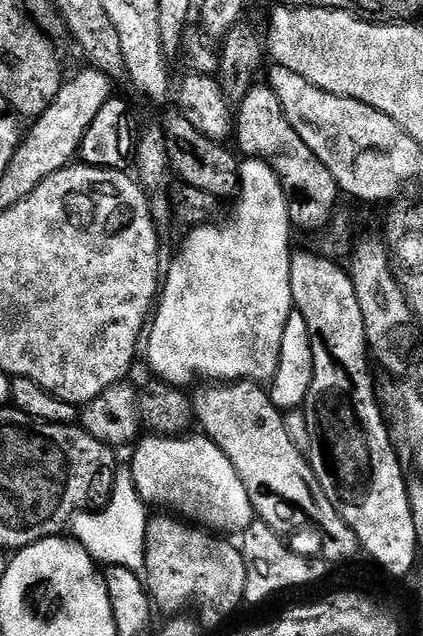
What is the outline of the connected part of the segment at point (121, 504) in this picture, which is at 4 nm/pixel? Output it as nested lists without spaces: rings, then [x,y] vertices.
[[[122,463],[115,468],[113,483],[107,503],[97,511],[83,511],[74,514],[70,520],[73,538],[85,547],[95,562],[111,567],[124,567],[135,571],[145,568],[146,522],[148,509],[136,493],[131,480],[129,464]]]

